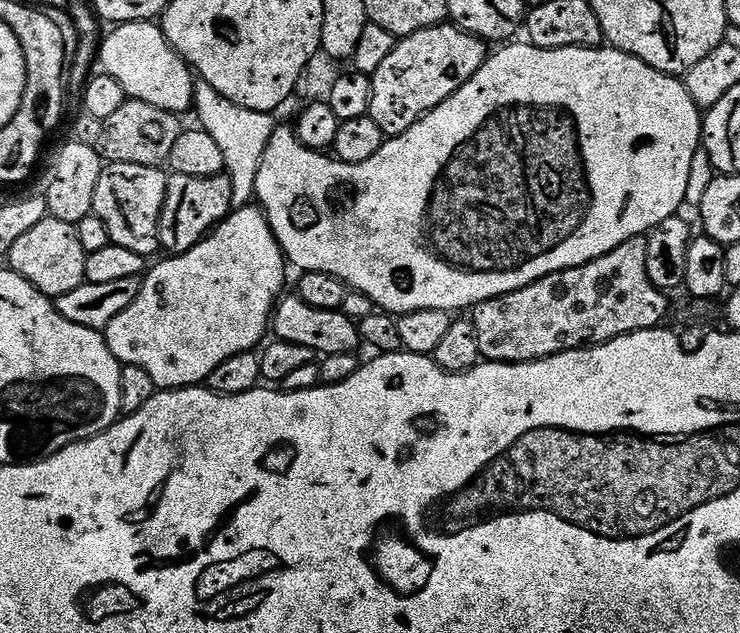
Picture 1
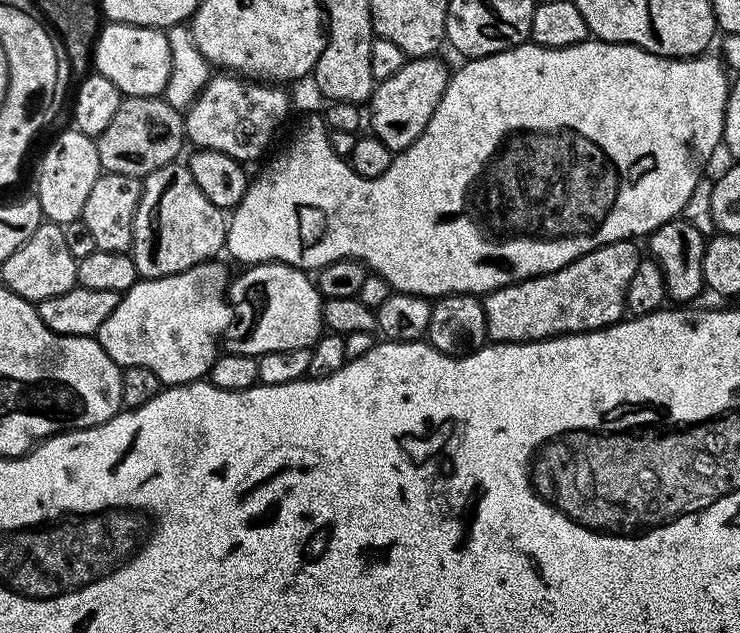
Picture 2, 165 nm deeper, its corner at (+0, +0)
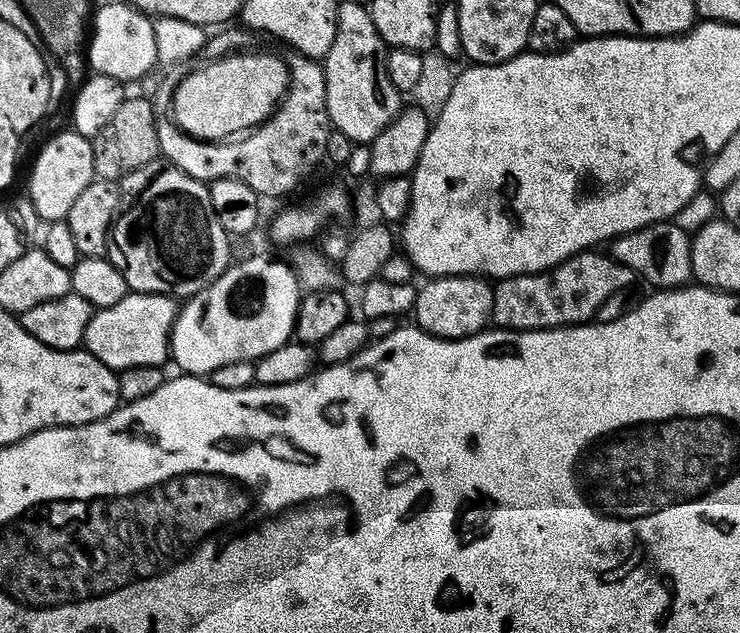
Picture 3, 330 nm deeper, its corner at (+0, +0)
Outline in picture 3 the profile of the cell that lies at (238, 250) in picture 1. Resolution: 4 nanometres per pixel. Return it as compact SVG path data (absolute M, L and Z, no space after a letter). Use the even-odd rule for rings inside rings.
M129 291L122 302L114 302L114 306L93 311L90 326L86 326L83 347L91 356L98 358L107 368L119 370L130 366L163 365L170 356L170 337L172 327L176 325L178 304L173 297L155 296L149 292Z

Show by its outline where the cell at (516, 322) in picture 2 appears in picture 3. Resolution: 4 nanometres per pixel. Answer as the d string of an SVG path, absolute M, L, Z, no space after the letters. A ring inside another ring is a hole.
M585 250L569 260L547 268L545 272L531 272L525 276L505 276L493 287L494 310L491 323L497 329L509 332L538 332L541 328L566 328L578 324L589 323L596 312L614 294L614 290L622 290L622 286L634 283L631 270L612 259L611 255L600 253L600 250Z

